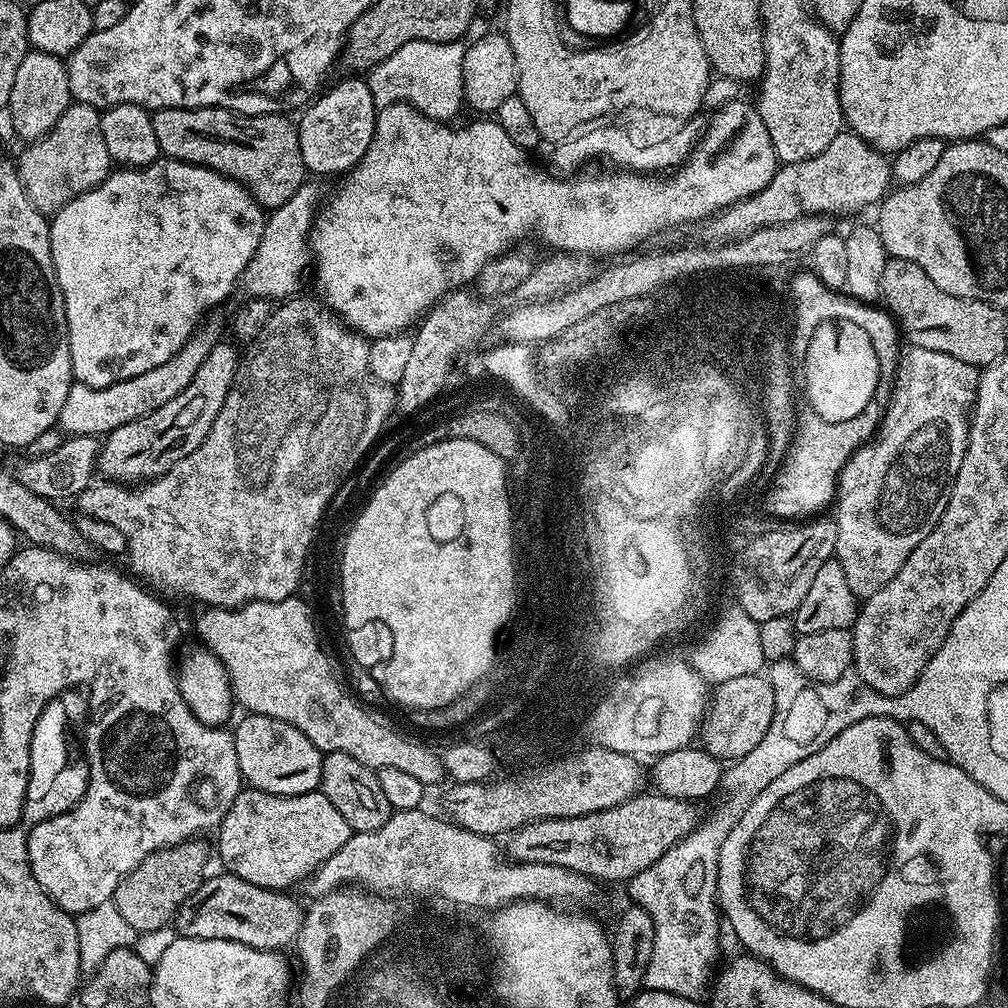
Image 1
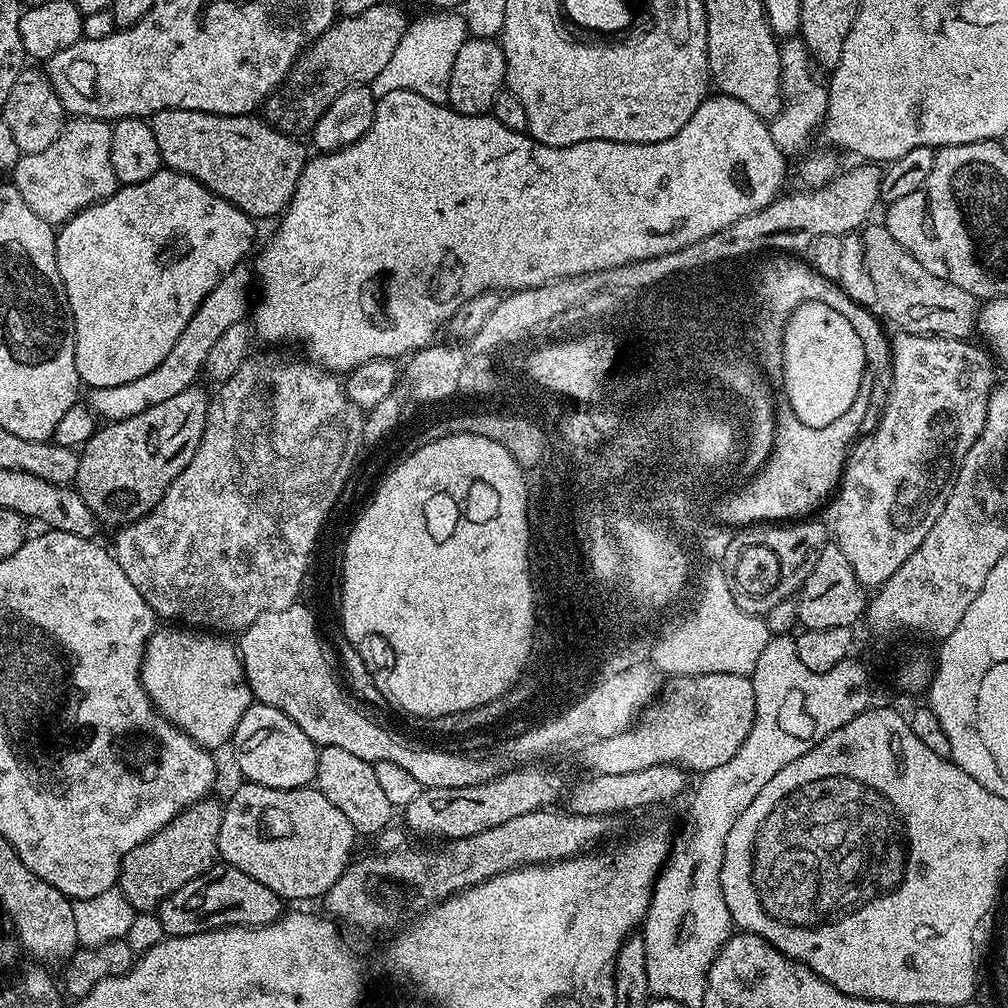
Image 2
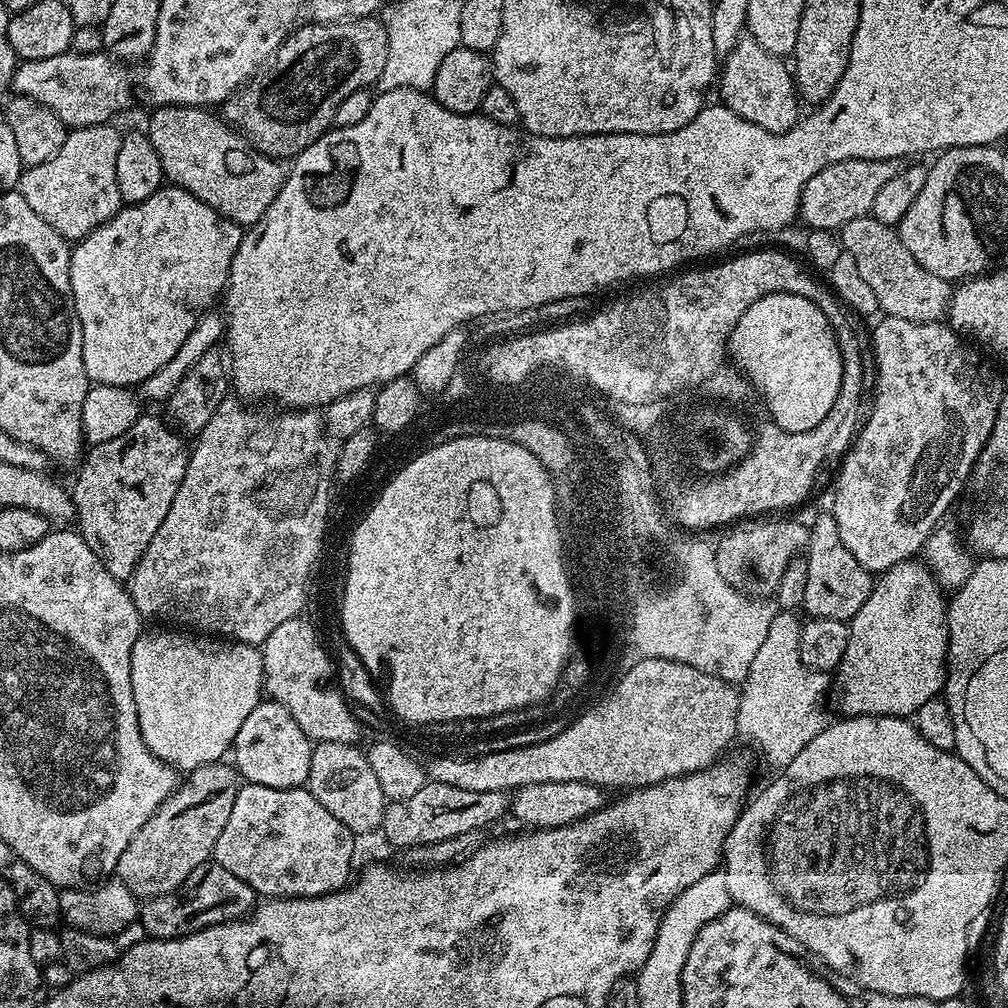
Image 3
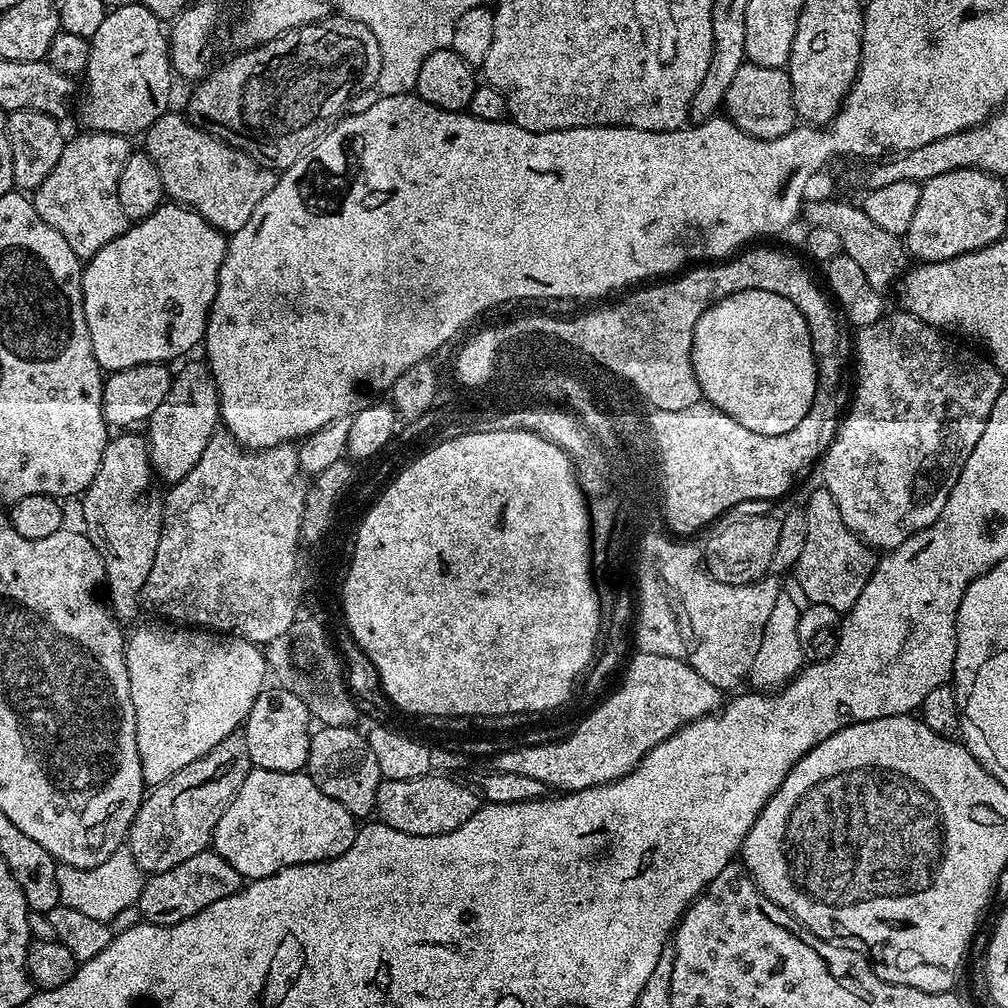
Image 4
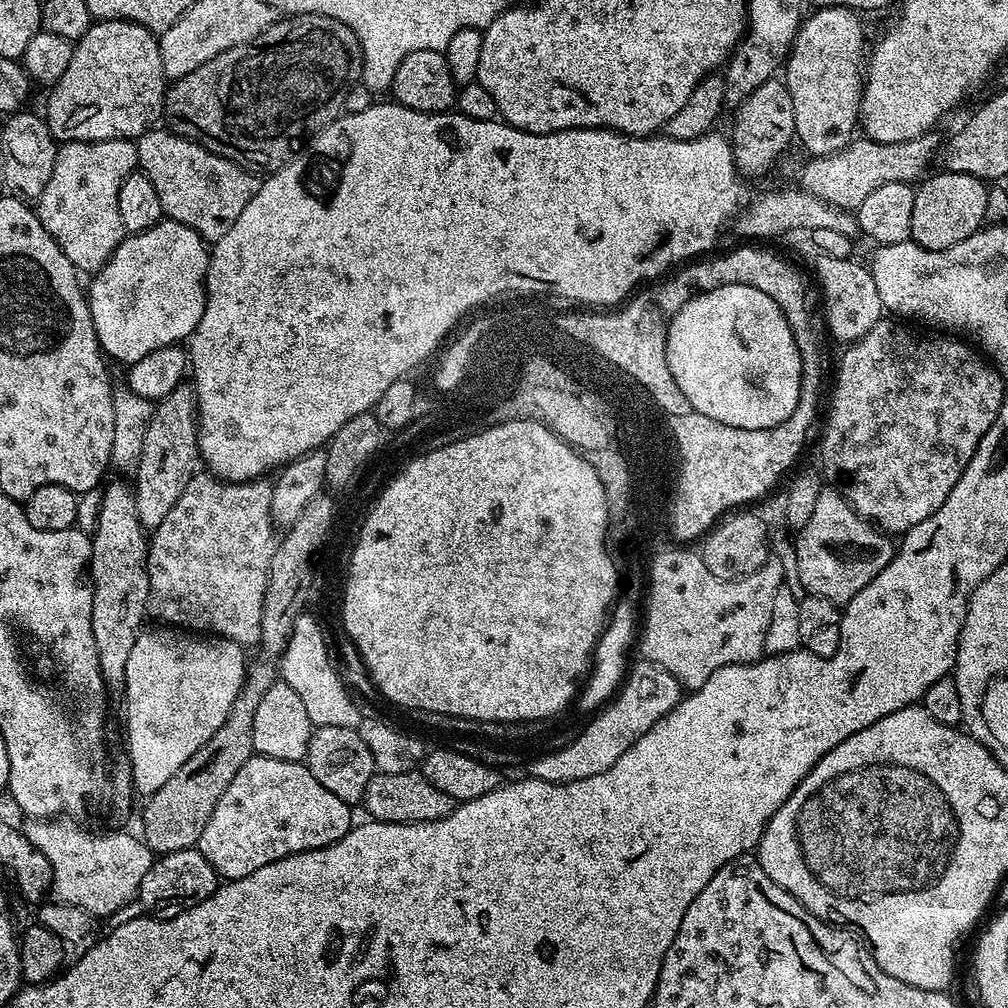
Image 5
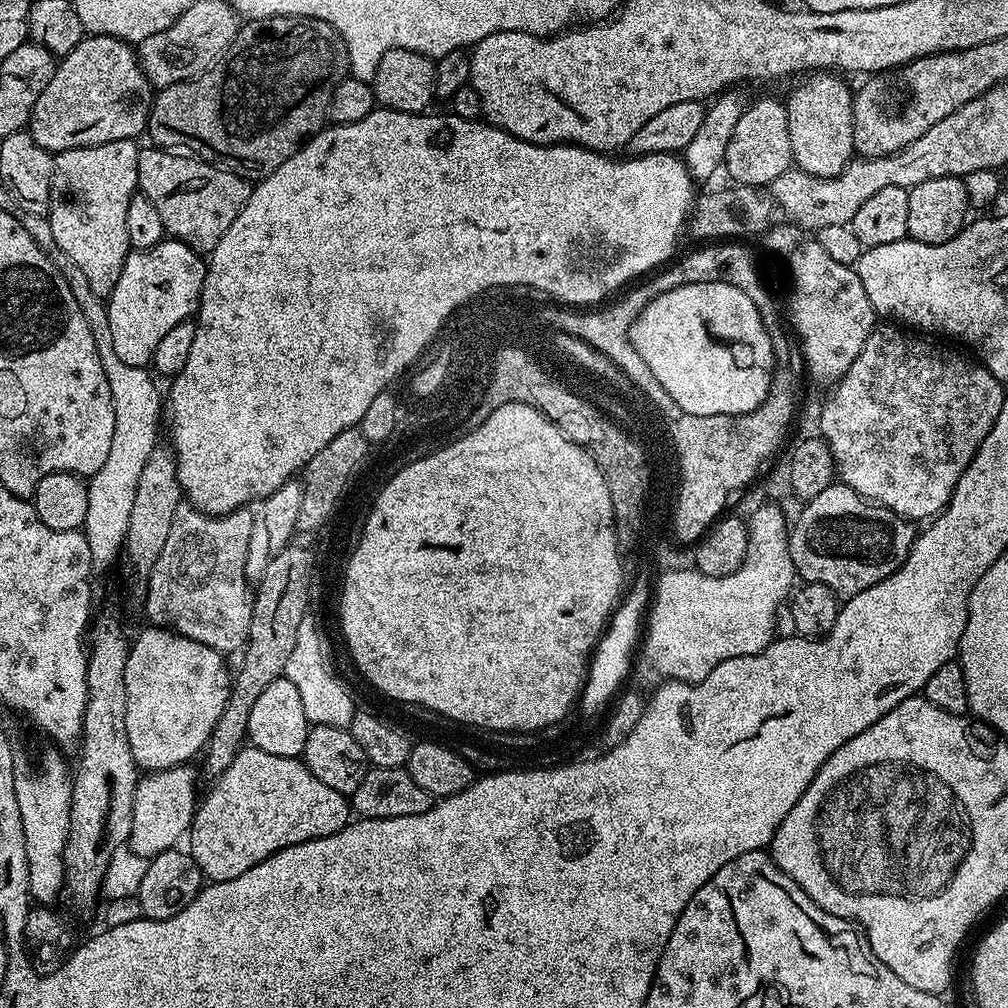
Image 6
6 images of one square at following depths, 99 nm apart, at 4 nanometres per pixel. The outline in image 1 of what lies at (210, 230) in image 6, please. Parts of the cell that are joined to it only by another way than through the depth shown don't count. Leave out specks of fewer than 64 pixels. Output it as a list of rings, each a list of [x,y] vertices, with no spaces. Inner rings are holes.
[[[157,108],[152,112],[154,135],[158,138],[161,153],[167,159],[201,164],[204,168],[222,173],[229,180],[237,180],[265,210],[282,206],[282,202],[287,202],[298,186],[306,183],[306,169],[299,149],[299,130],[288,119],[287,115],[274,112],[244,116],[225,108]]]

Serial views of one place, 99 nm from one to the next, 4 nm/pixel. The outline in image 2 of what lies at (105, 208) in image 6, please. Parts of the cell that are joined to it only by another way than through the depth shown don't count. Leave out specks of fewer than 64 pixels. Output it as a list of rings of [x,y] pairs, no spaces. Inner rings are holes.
[[[69,119],[60,137],[46,150],[21,155],[10,169],[10,183],[38,218],[53,226],[65,224],[74,214],[116,193],[118,181],[114,166],[110,166],[111,137],[112,124],[107,120]]]

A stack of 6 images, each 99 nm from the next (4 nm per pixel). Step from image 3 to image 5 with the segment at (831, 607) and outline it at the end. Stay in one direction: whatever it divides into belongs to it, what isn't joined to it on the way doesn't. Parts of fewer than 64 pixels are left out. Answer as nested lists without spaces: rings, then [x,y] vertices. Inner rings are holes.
[[[831,486],[821,487],[810,522],[796,539],[796,576],[807,595],[826,598],[830,603],[849,604],[892,560],[894,540],[870,520],[849,506],[842,493]]]

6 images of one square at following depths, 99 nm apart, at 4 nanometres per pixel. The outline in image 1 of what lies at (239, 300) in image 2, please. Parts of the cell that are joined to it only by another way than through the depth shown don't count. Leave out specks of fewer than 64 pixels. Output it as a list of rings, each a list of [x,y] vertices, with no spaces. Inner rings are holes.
[[[306,182],[294,190],[294,195],[282,206],[271,209],[267,213],[262,230],[262,238],[258,242],[258,250],[240,275],[239,287],[244,288],[245,297],[257,296],[273,302],[283,302],[295,297],[304,280],[304,271],[310,268],[310,237],[312,222],[322,204],[320,188],[312,182]],[[212,318],[205,319],[200,327],[192,333],[192,337],[184,343],[182,350],[174,354],[162,366],[154,370],[146,370],[146,374],[138,374],[138,378],[126,378],[122,382],[114,382],[105,388],[95,388],[73,382],[70,394],[66,394],[66,403],[62,406],[62,414],[58,421],[61,432],[69,437],[95,436],[103,438],[108,433],[118,430],[118,426],[126,426],[126,422],[134,422],[154,410],[158,406],[166,406],[173,398],[178,398],[190,382],[194,382],[194,374],[202,370],[202,362],[210,358],[210,350],[221,343],[220,324]]]

